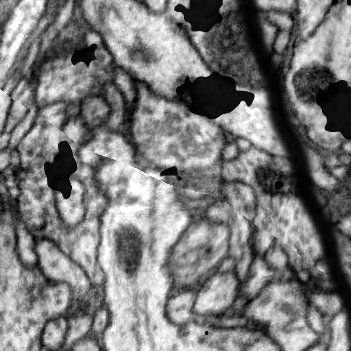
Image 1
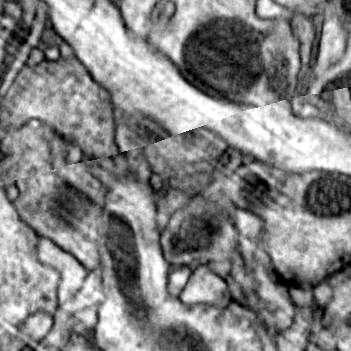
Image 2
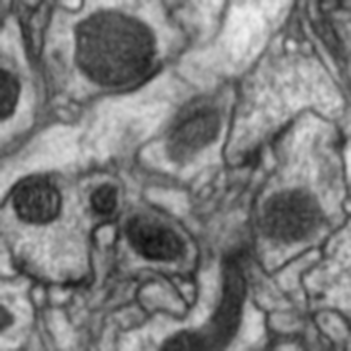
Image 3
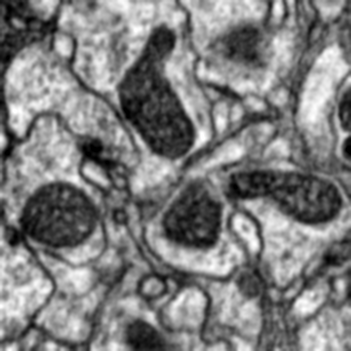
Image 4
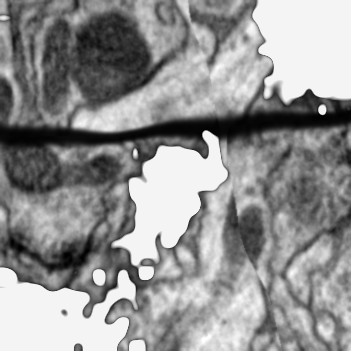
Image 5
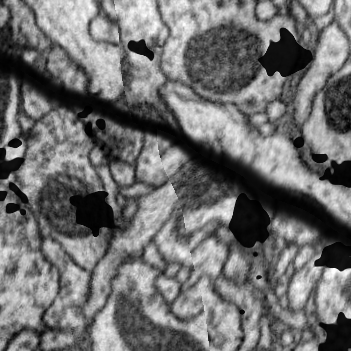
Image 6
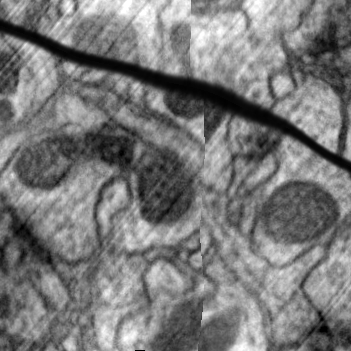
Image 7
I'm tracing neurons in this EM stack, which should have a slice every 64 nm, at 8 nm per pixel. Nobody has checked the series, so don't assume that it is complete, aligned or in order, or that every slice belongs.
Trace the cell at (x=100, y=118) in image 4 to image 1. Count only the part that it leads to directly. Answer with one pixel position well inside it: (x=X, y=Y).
(x=74, y=76)

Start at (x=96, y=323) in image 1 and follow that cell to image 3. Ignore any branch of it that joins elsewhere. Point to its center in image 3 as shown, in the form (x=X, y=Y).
(x=285, y=324)

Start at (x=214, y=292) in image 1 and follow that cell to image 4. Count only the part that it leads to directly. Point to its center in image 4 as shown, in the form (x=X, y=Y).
(x=189, y=309)

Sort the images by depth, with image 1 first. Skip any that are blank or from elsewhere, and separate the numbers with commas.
1, 5, 2, 3, 6, 7, 4

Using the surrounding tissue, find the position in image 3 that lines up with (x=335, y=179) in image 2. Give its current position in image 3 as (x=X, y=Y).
(x=33, y=185)

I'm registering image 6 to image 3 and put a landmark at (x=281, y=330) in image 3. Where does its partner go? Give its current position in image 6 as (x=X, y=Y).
(x=76, y=340)

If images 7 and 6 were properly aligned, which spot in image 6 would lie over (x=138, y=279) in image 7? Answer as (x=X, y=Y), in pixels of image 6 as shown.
(x=228, y=261)

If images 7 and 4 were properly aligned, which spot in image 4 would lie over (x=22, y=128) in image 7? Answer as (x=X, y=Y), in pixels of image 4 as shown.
(x=336, y=165)

